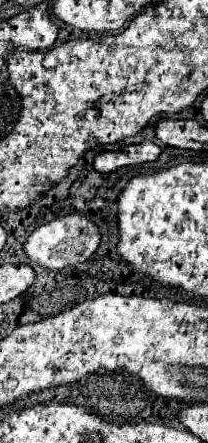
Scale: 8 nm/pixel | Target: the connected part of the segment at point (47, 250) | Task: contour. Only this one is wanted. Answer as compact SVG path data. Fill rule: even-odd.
M72 213L72 215L58 217L50 223L44 223L42 227L38 227L24 243L24 253L30 257L32 263L38 263L46 269L60 271L64 267L88 261L100 247L100 241L102 241L102 233L100 233L98 225L94 225L86 215Z

